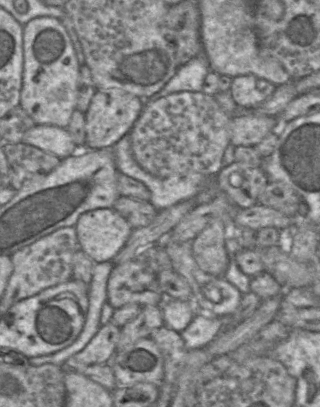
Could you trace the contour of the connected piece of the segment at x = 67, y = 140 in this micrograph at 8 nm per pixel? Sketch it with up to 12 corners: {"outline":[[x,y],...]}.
{"outline":[[34,125],[21,142],[61,160],[79,150],[67,129]]}

